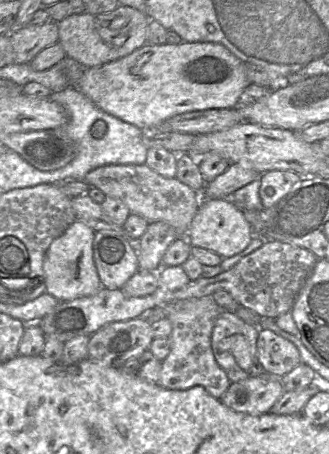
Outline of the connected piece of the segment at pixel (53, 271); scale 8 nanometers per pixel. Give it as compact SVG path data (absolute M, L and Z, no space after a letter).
M76 219L49 246L44 258L46 291L60 302L92 296L102 288L93 256L94 234L94 230Z

